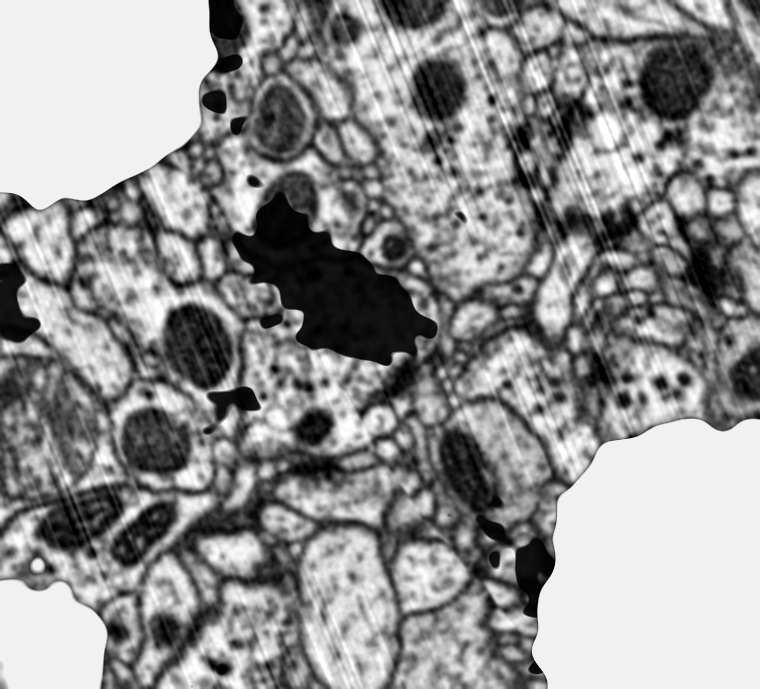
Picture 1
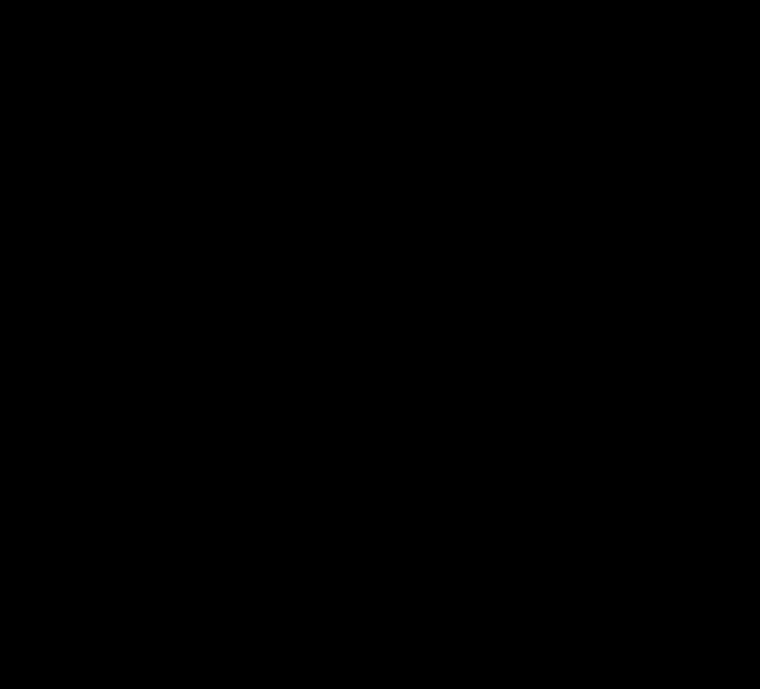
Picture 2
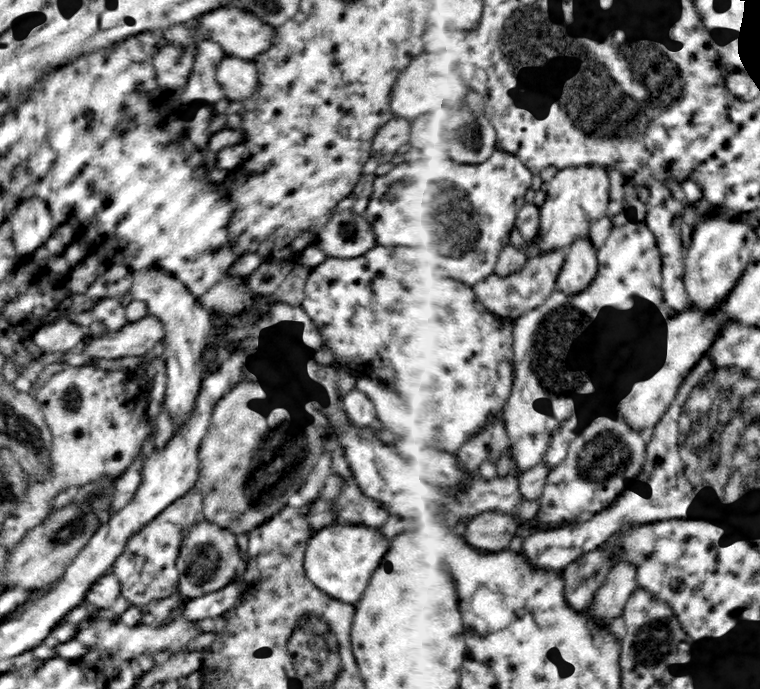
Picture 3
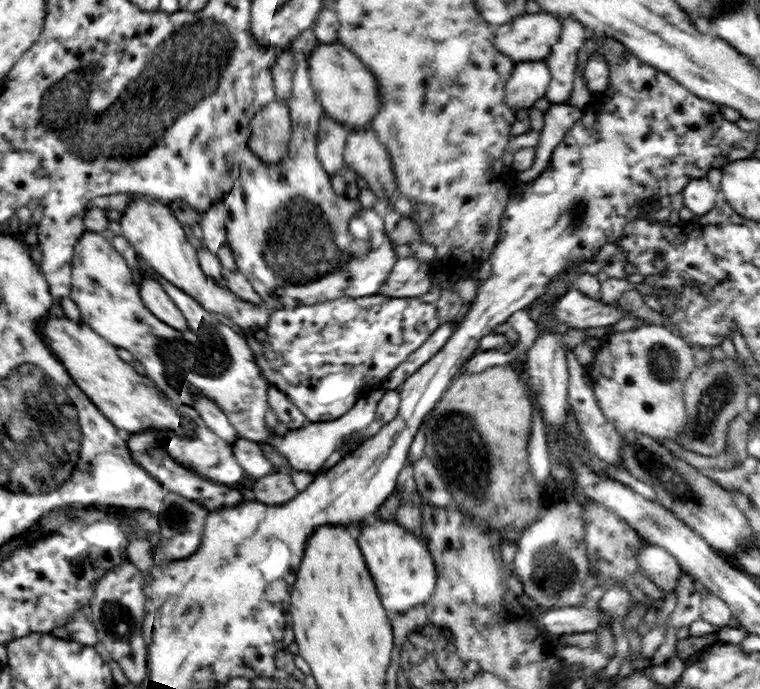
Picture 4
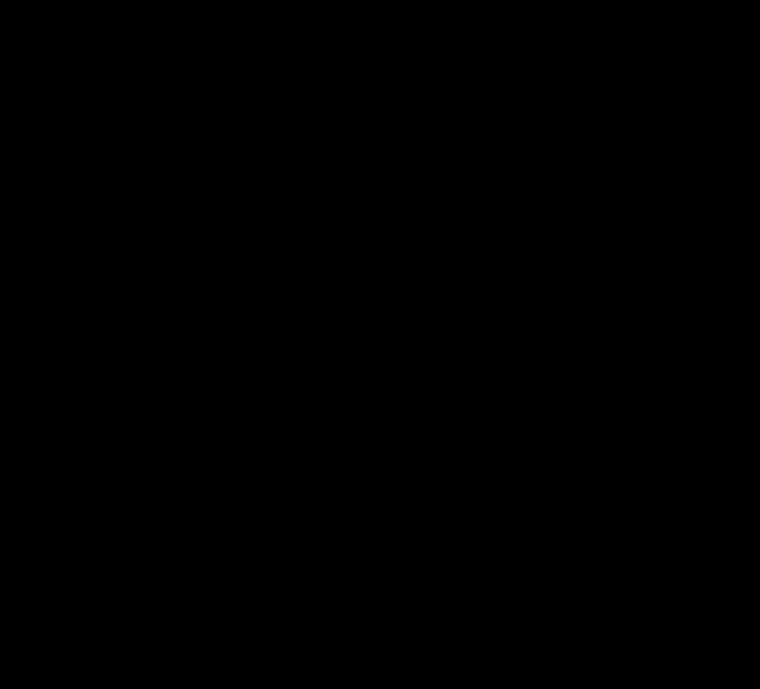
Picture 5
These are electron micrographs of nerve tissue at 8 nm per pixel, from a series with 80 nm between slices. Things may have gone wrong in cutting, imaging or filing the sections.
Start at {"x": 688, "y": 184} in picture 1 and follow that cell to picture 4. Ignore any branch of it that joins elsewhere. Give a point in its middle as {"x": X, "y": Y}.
{"x": 700, "y": 197}

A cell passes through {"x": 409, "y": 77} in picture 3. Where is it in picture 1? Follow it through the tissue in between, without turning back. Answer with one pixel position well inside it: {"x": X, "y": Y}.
{"x": 333, "y": 99}

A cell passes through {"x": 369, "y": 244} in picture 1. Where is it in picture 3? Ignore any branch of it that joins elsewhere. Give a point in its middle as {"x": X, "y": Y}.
{"x": 345, "y": 236}

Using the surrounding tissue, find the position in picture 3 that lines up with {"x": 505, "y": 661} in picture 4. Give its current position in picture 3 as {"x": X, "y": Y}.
{"x": 245, "y": 637}

